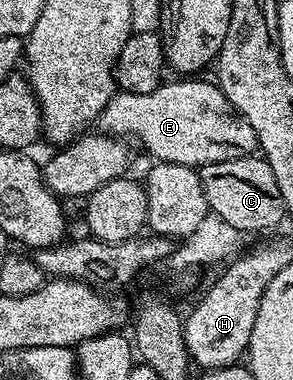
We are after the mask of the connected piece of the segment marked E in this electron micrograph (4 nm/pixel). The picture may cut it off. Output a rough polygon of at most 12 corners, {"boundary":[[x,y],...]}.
{"boundary":[[219,84],[116,92],[109,137],[199,169],[251,156],[254,129]]}

